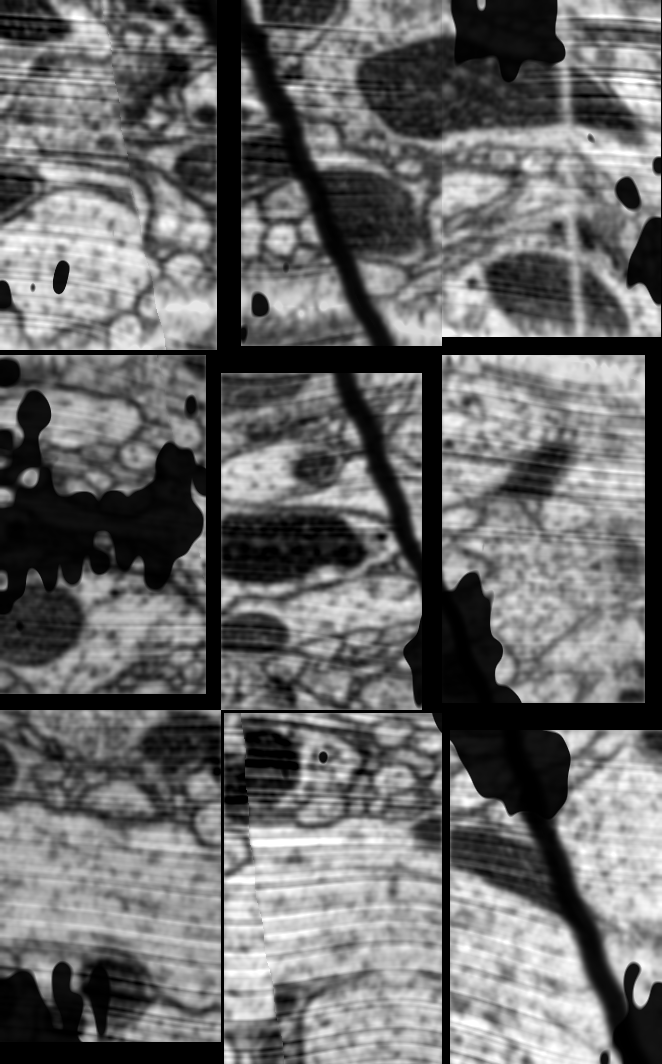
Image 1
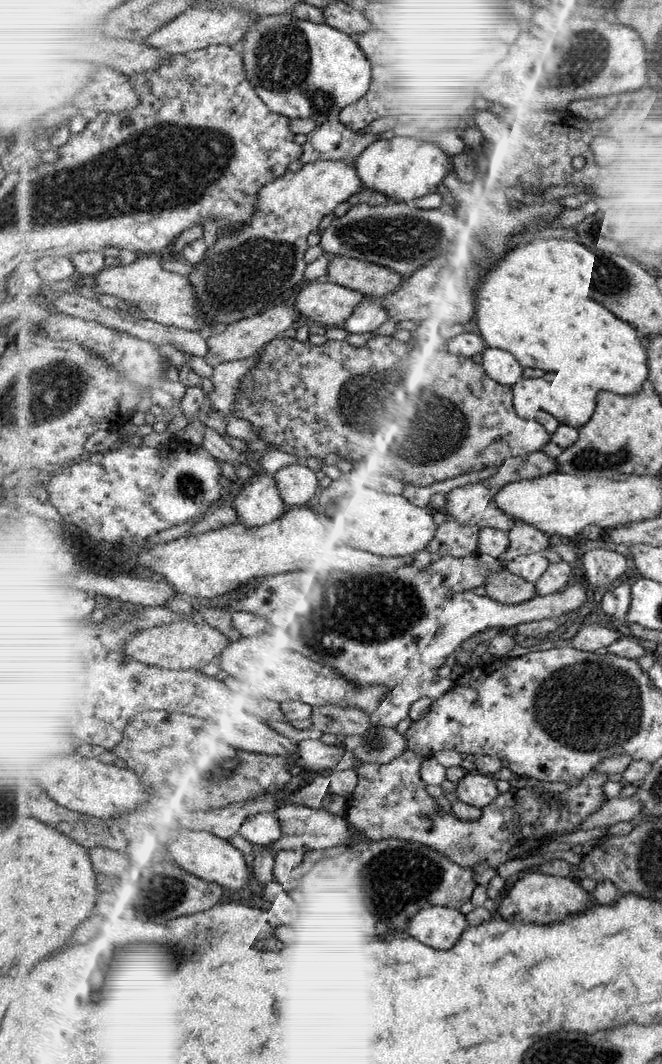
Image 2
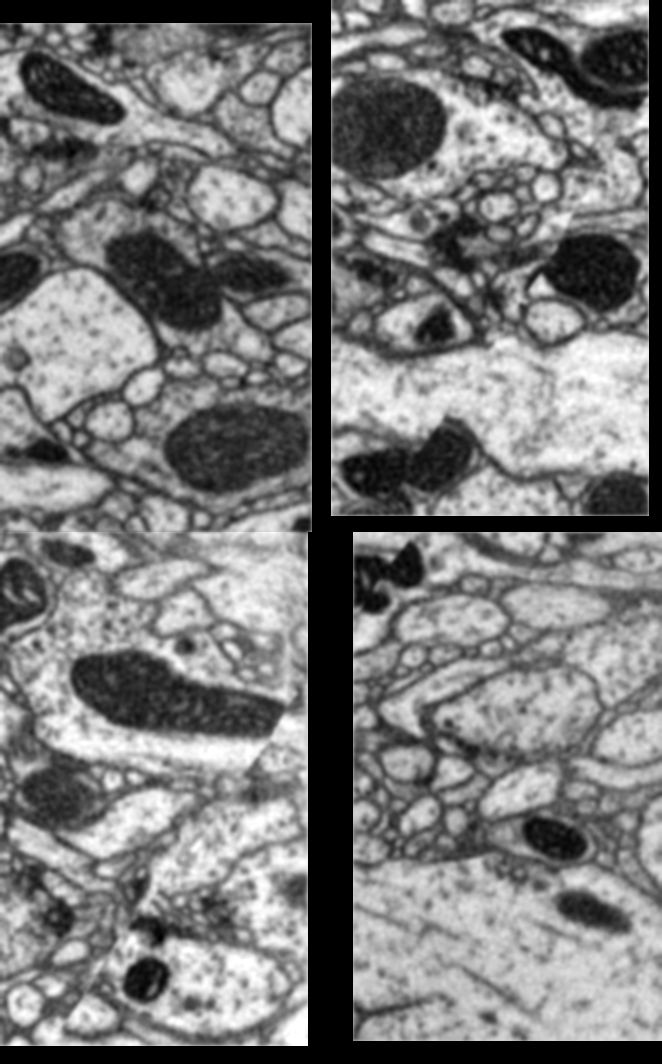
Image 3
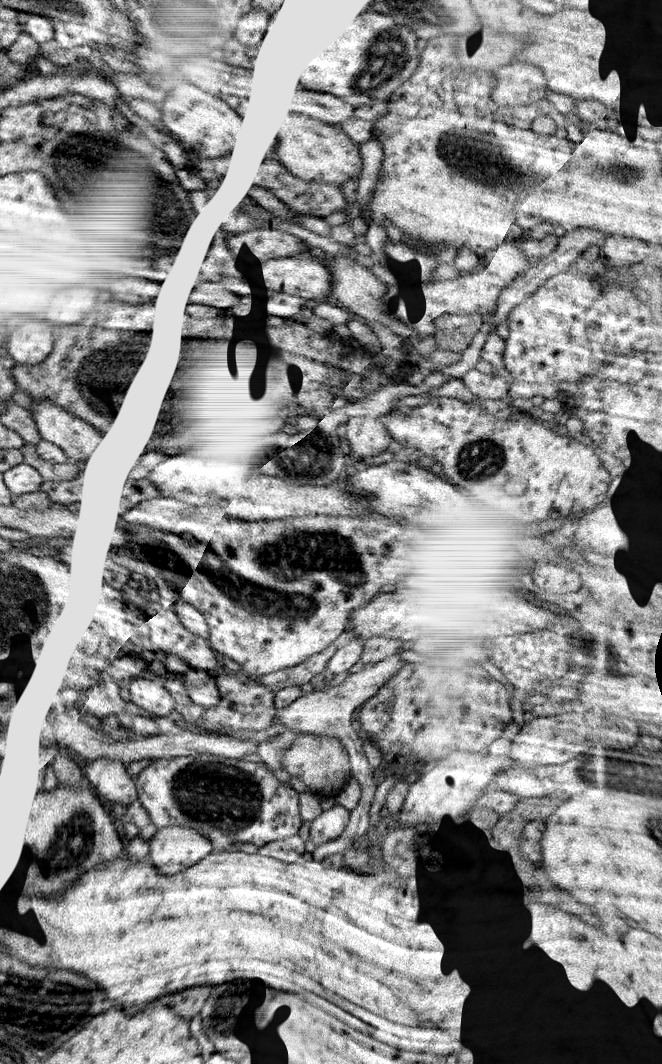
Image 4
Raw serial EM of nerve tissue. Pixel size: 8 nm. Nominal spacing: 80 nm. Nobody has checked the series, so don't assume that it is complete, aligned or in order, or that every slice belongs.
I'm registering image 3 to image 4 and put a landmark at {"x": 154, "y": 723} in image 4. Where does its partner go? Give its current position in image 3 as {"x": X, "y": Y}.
{"x": 502, "y": 232}

